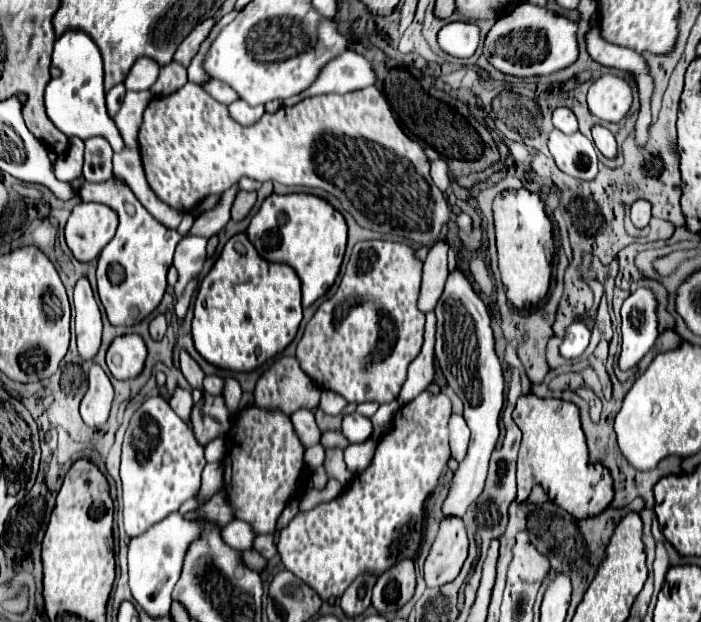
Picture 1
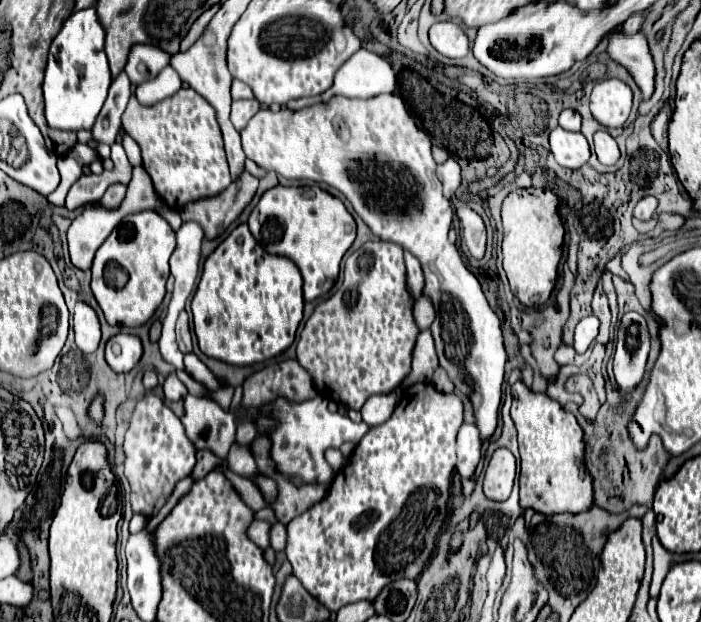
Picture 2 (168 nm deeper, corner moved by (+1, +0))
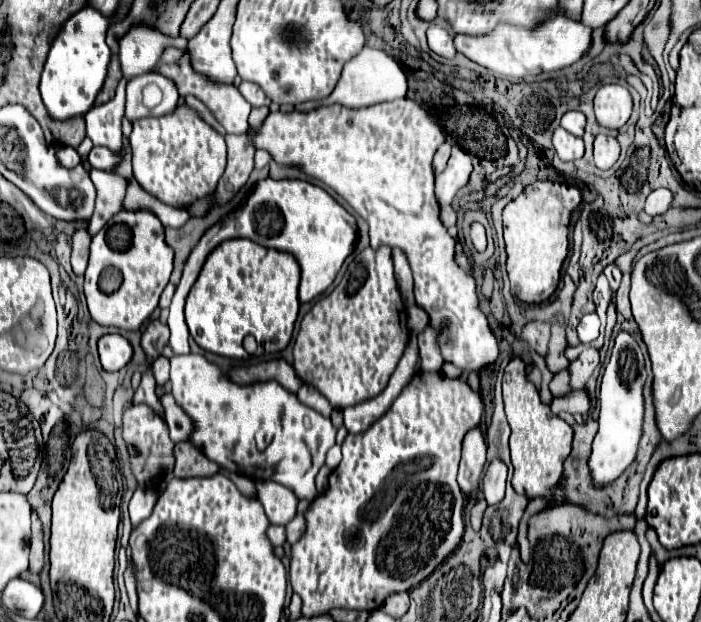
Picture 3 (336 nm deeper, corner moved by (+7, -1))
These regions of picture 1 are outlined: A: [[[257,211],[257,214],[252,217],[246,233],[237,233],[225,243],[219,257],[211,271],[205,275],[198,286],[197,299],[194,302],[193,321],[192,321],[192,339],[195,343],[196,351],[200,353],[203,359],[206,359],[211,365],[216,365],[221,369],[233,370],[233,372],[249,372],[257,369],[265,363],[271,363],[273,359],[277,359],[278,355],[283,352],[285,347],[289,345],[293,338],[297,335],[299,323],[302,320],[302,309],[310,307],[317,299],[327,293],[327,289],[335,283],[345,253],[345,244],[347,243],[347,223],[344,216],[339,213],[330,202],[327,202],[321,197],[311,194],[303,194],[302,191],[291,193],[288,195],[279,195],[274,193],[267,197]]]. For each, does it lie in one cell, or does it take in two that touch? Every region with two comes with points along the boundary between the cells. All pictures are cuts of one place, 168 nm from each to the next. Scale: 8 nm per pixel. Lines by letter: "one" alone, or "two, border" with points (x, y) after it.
A: two, border (246, 233), (250, 243), (263, 258), (288, 264), (296, 272), (301, 288), (302, 308)

